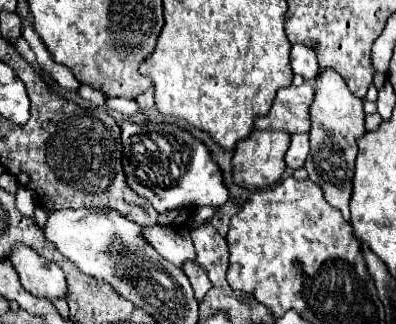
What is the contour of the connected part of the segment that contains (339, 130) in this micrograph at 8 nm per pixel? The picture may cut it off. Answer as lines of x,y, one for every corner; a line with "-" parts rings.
323,70
315,78
315,100
311,106
311,152
305,162
309,180
321,186
325,200
351,222
349,200
353,192
353,170
357,156
357,138
365,134
363,100
353,96
345,80
335,70

